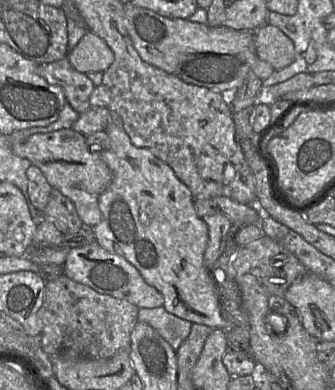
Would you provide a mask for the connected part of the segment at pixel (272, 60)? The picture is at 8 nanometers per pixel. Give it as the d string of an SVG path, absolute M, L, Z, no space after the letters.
M267 23L254 32L256 53L261 60L269 63L275 70L293 63L294 43L279 28Z

